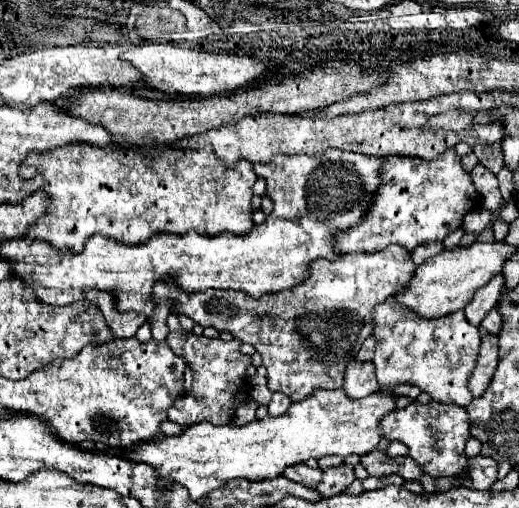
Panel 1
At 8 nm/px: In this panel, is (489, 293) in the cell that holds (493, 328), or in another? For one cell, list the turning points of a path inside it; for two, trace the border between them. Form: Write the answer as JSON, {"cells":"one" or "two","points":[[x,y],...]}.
{"cells":"two","points":[[480,328],[482,320],[484,320],[486,314],[488,314],[488,312],[490,312],[492,308],[497,307]]}

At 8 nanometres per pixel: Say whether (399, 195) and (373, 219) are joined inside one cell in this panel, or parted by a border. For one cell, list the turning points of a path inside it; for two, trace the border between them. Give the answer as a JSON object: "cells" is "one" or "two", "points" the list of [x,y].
{"cells":"one","points":[[385,203]]}

